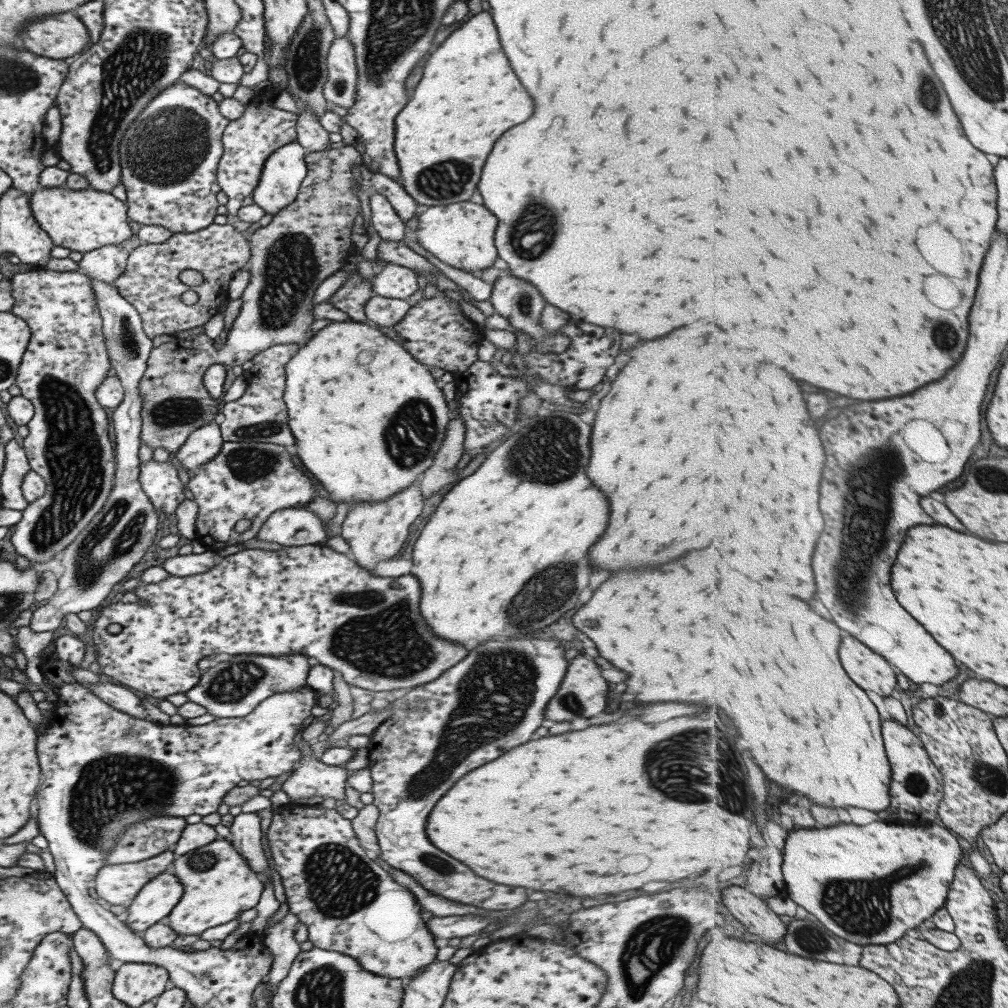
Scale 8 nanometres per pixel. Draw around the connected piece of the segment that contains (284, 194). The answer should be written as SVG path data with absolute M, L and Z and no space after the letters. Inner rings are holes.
M298 141L290 142L286 146L280 146L278 150L274 150L266 158L258 186L252 193L254 204L264 209L266 213L275 215L294 202L298 190L300 190L301 182L306 178L308 172L305 156L306 150L301 144L298 144Z

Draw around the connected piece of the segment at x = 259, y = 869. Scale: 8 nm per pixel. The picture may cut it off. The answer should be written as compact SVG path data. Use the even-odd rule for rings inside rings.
M258 812L243 813L236 815L229 827L232 834L232 846L238 850L238 854L244 856L248 866L264 878L264 883L270 878L272 880L272 872L268 865L268 858L264 854L262 845L262 826Z

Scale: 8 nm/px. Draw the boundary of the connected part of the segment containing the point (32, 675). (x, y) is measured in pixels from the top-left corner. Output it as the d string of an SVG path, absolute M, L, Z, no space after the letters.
M20 626L17 629L17 644L27 659L27 678L30 680L30 683L42 686L41 691L45 693L46 701L56 702L58 696L53 689L44 685L44 678L40 668L42 663L40 652L43 652L44 648L53 642L54 631L32 632L28 626Z

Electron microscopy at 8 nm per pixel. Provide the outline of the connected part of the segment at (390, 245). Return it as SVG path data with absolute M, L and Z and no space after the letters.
M382 239L378 244L377 256L380 256L387 264L406 266L410 270L418 271L418 274L426 276L427 284L437 286L440 269L430 263L424 256L408 247L403 240L392 241Z

